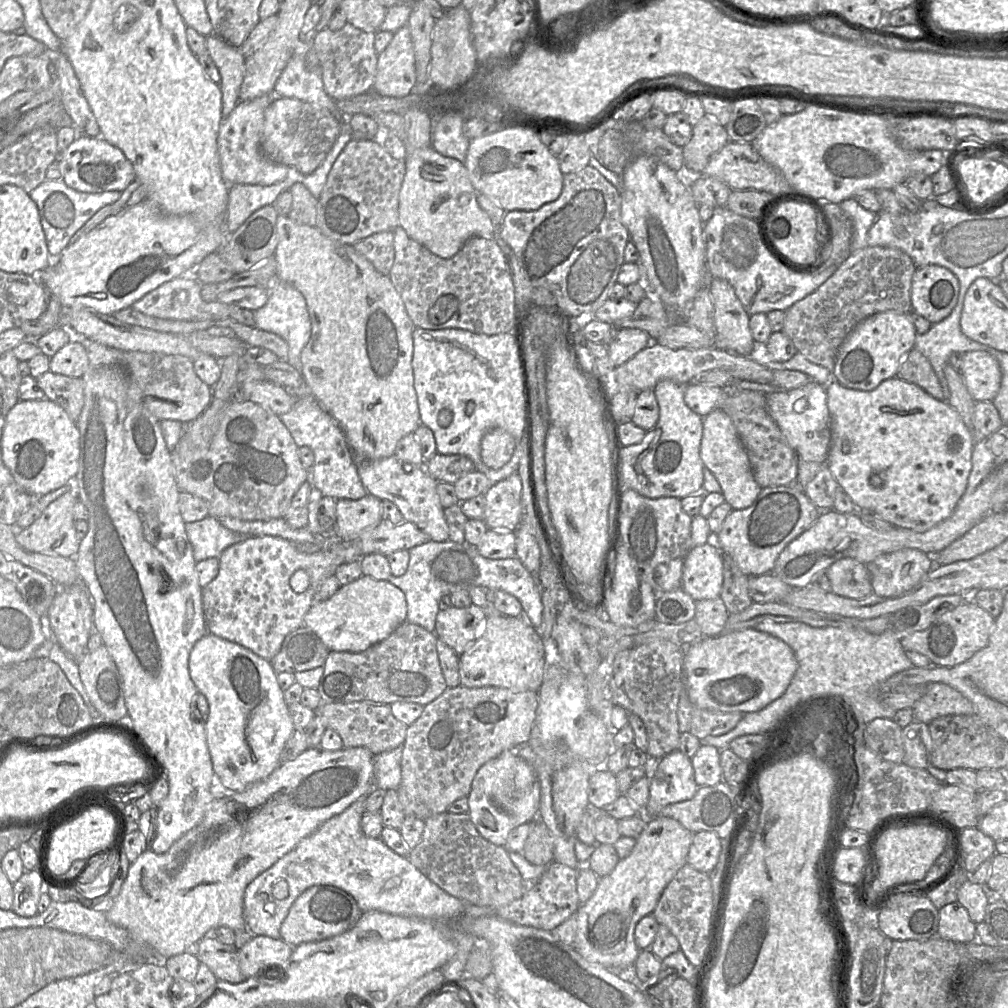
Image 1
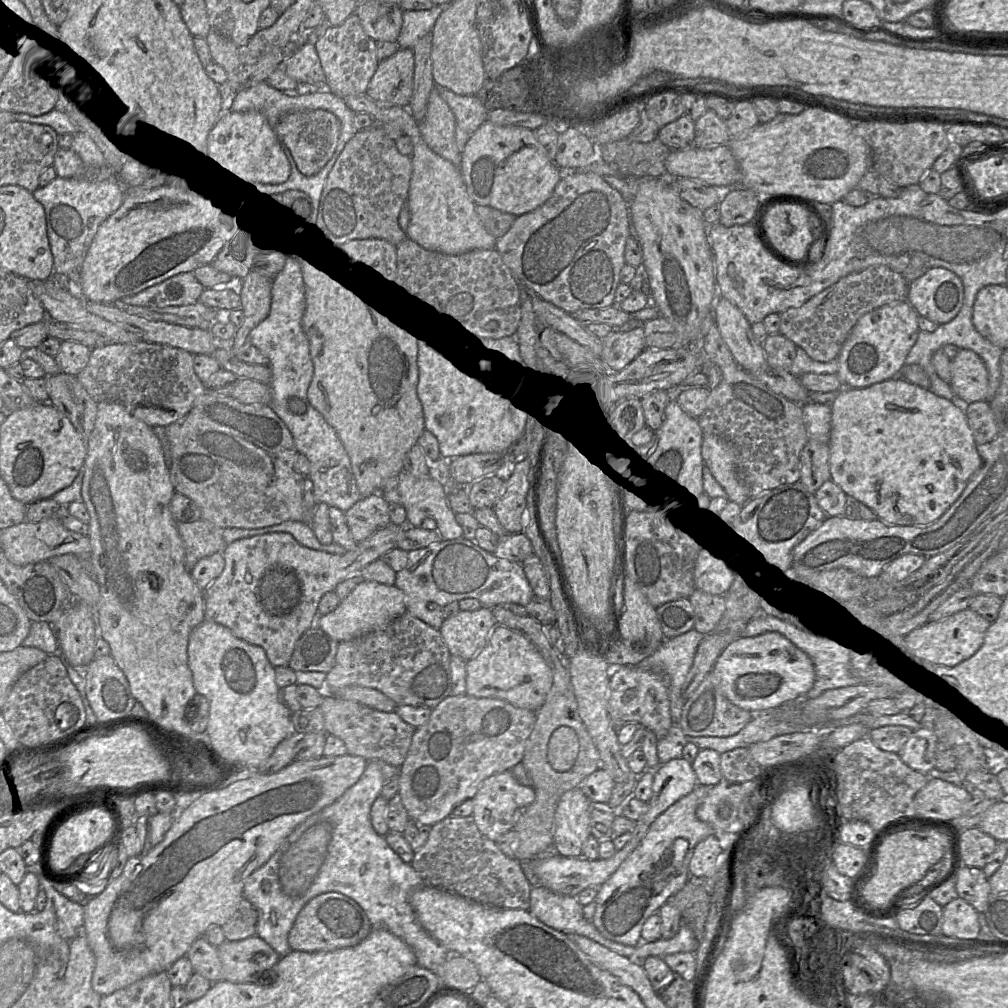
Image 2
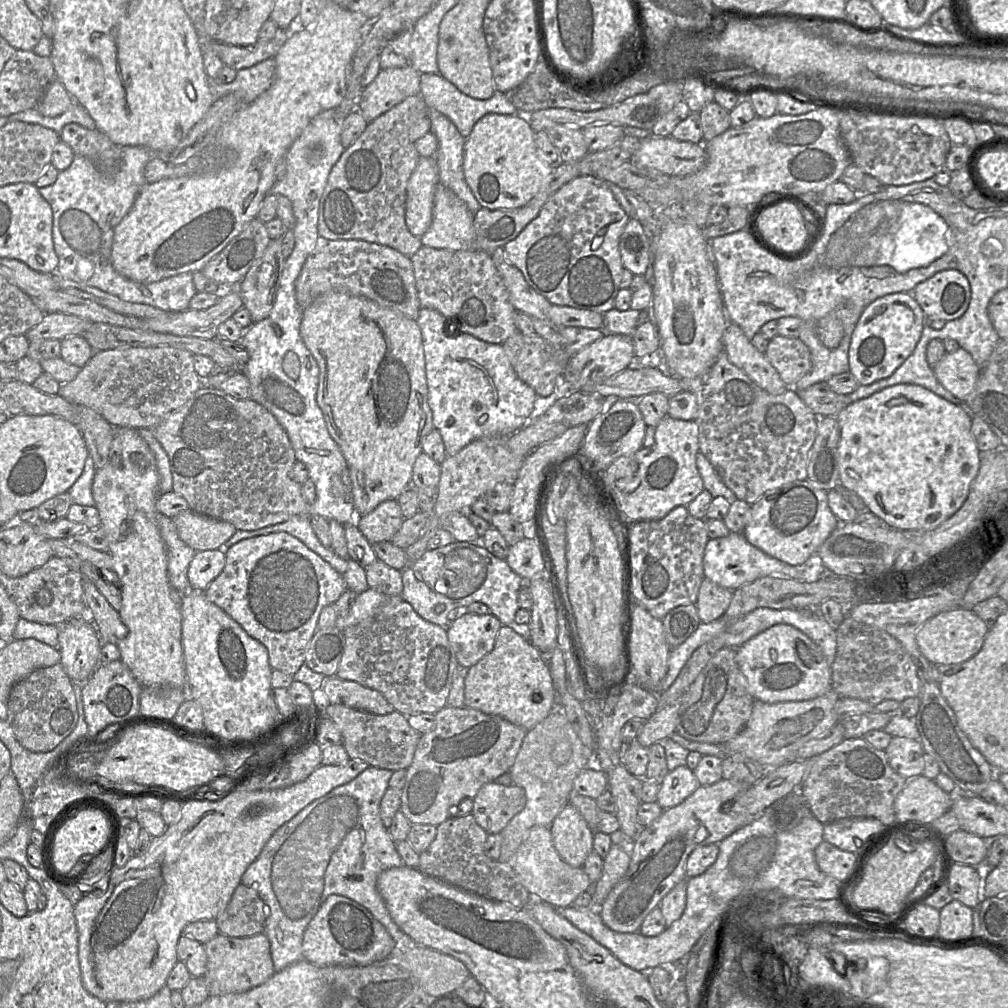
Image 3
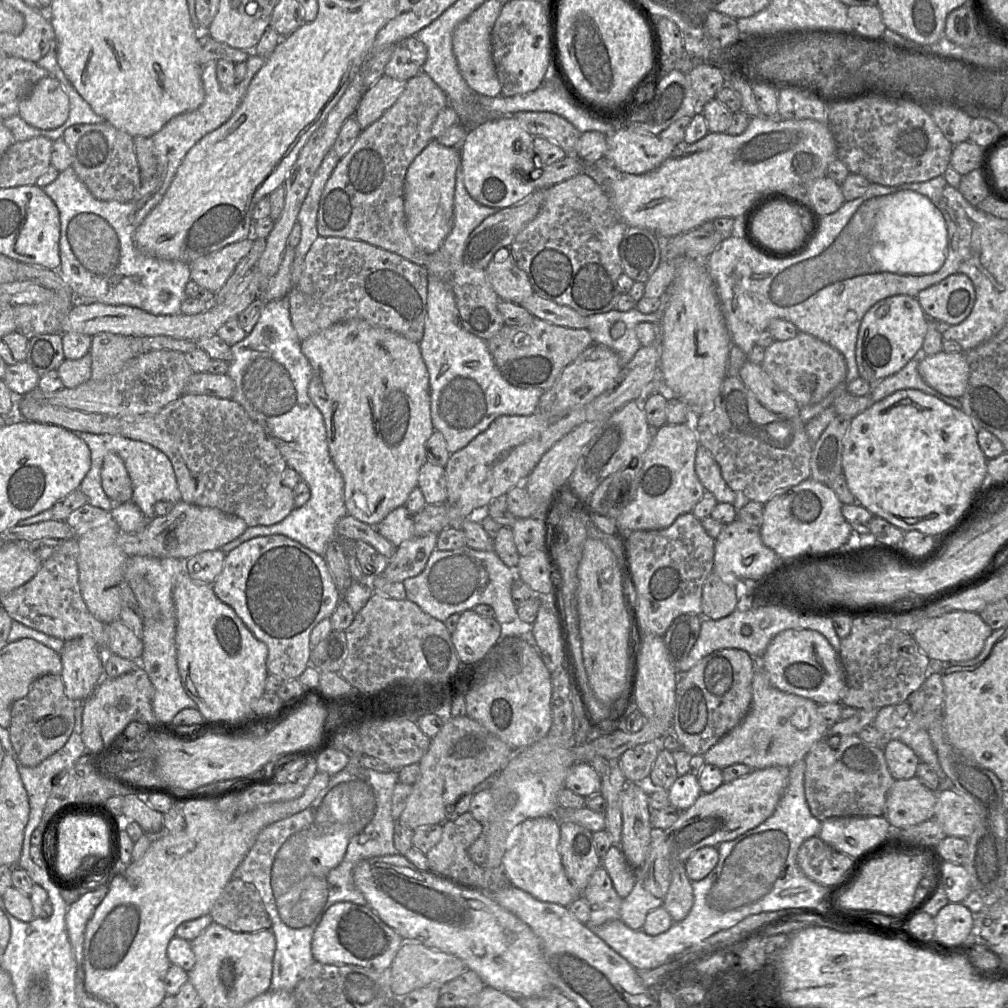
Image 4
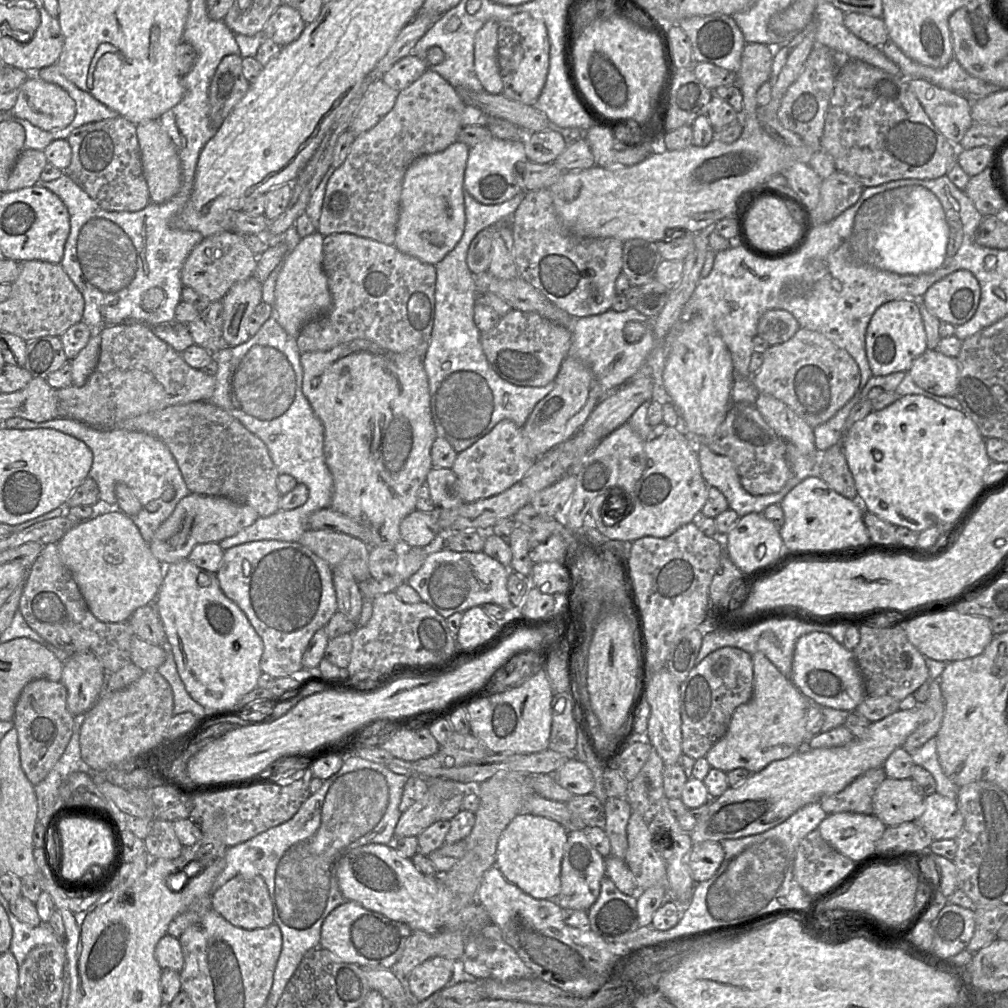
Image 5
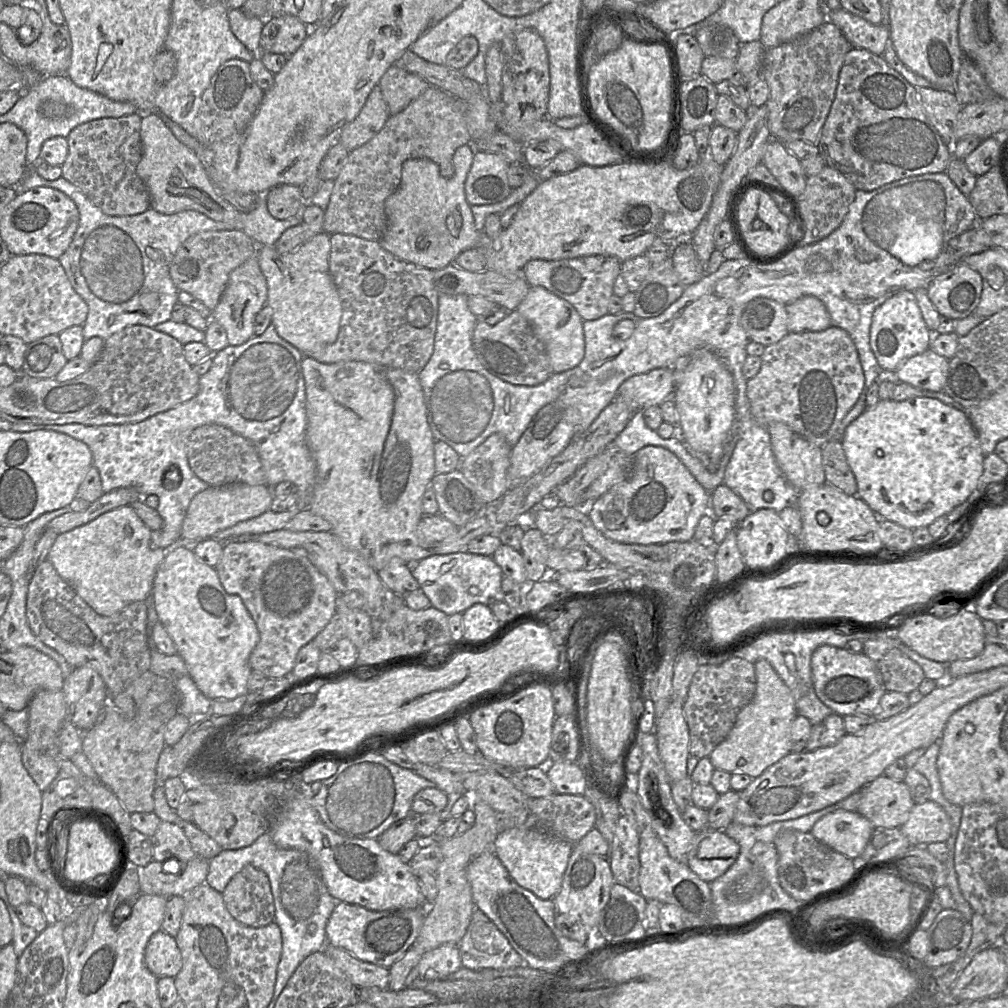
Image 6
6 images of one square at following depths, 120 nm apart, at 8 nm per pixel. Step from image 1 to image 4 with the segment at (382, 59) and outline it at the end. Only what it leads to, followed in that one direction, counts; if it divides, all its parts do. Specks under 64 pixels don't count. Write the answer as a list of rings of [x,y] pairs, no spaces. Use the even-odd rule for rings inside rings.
[[[383,75],[365,91],[355,113],[362,130],[377,121],[397,101],[406,82]]]

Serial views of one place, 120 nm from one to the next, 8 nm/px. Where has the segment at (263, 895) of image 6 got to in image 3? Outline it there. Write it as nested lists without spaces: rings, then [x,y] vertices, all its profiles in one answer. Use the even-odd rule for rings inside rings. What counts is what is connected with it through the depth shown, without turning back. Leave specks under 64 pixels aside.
[[[240,883],[215,921],[219,933],[229,937],[250,937],[264,933],[266,918],[266,905],[258,892]]]

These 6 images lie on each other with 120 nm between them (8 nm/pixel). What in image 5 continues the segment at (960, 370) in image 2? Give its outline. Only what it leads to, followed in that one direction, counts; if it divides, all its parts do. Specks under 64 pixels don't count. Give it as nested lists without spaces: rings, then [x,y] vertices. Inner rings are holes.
[[[928,349],[912,362],[908,374],[920,388],[943,397],[954,397],[958,382],[956,357]]]

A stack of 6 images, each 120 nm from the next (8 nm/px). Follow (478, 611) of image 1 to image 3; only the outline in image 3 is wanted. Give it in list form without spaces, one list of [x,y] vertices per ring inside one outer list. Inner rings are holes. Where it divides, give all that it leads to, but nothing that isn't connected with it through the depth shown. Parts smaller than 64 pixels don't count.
[[[464,613],[446,628],[458,664],[470,668],[492,651],[501,627],[492,614]]]

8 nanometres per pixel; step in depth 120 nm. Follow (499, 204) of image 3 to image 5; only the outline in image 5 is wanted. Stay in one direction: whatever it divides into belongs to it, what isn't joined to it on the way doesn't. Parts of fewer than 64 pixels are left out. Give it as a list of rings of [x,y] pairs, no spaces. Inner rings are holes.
[[[496,137],[470,148],[464,176],[464,189],[478,202],[501,204],[523,192],[515,178],[517,162],[529,161],[523,140],[503,140]]]

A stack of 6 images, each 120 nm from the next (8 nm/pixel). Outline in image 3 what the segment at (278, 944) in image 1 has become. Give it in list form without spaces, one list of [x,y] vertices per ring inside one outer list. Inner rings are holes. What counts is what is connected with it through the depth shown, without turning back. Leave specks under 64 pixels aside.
[[[218,933],[204,944],[204,948],[207,954],[207,972],[203,979],[210,996],[246,992],[265,983],[275,973],[270,941],[264,933],[250,937],[229,937]]]

